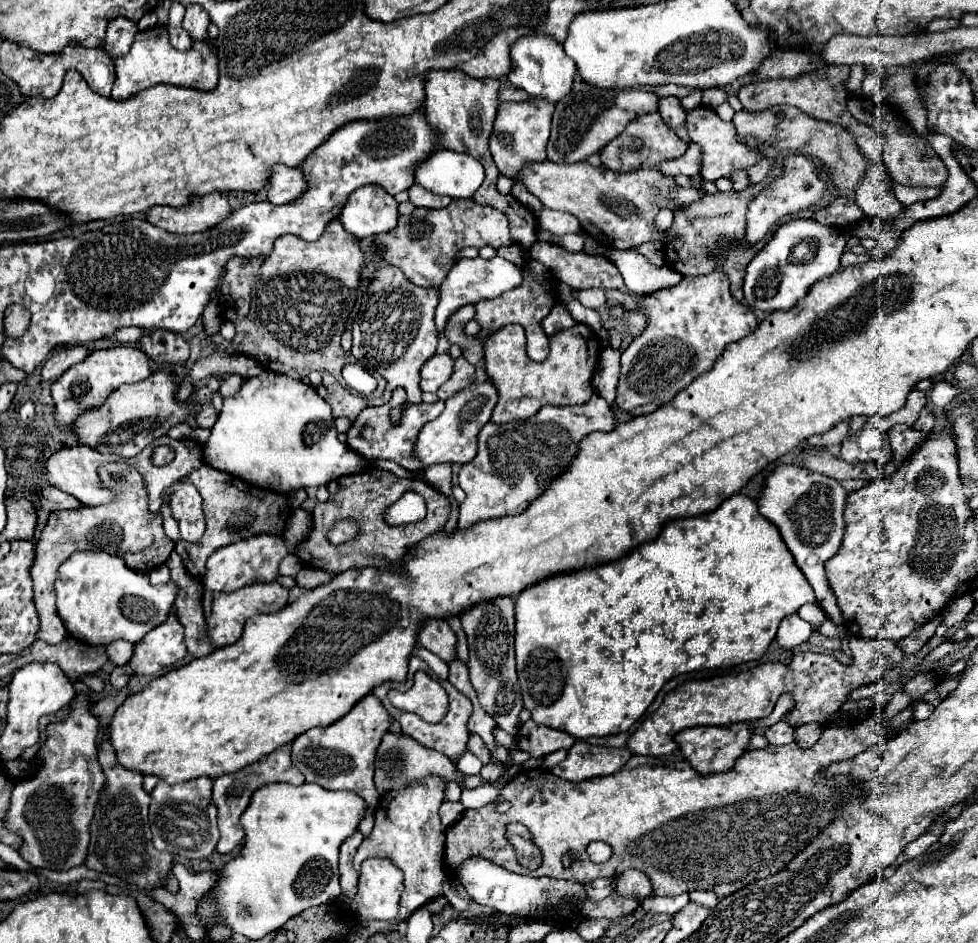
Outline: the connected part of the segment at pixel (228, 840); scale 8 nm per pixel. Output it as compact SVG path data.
M287 746L277 748L275 752L271 752L269 756L261 758L259 762L253 762L233 774L225 774L215 778L213 782L213 802L217 806L217 820L219 820L219 832L221 838L217 842L217 852L219 854L229 854L233 852L241 842L243 842L243 828L239 824L239 816L243 814L243 810L249 804L251 794L261 786L261 784L269 784L269 782L291 782L291 784L303 784L303 774L291 764L291 752Z

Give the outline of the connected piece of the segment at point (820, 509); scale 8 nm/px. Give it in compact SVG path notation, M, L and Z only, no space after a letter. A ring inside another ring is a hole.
M777 464L775 470L765 478L757 500L761 516L765 516L771 524L779 528L783 542L787 544L789 552L795 558L795 564L801 568L801 572L813 586L817 604L823 608L823 612L833 624L841 624L841 612L835 594L827 584L823 564L841 546L845 532L845 520L843 520L845 500L847 492L837 480L793 464Z

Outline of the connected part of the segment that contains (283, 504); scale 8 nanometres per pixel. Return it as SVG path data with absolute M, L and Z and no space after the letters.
M203 464L199 470L193 470L185 480L195 484L199 494L203 496L203 512L207 516L207 530L205 530L203 538L199 542L195 542L195 544L183 542L179 538L179 534L177 534L179 530L173 528L173 518L171 518L169 504L163 504L159 514L163 516L165 534L175 542L175 550L181 554L181 558L185 562L185 568L187 568L187 572L191 576L201 578L205 574L207 558L221 546L245 540L245 538L261 534L261 532L277 534L277 536L283 534L287 518L291 514L291 508L289 508L289 502L287 502L285 494L255 488L255 486L243 482L241 478L237 478L233 474L227 474L227 472L221 472L221 470L215 470L215 468L207 466L207 464Z

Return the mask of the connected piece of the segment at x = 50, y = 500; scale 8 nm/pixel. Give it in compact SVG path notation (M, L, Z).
M41 488L39 496L43 498L43 510L51 510L51 512L53 510L65 510L65 508L75 510L75 508L83 506L75 496L61 492L57 488Z

